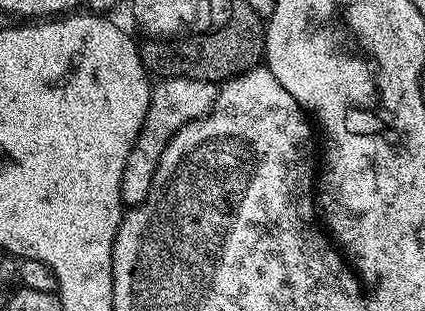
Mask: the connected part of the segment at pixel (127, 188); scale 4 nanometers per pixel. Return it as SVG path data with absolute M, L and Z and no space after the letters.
M172 77L160 79L153 84L150 92L148 113L144 117L144 125L132 145L132 153L128 153L128 161L124 165L122 178L122 202L127 208L138 207L148 197L152 177L156 173L156 165L172 137L184 125L202 119L214 107L218 99L218 87L208 81L189 79L188 77Z

